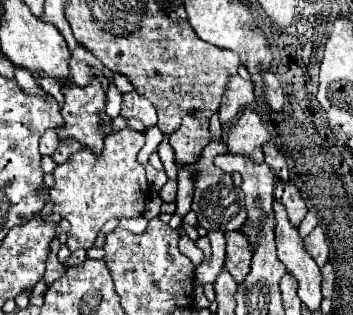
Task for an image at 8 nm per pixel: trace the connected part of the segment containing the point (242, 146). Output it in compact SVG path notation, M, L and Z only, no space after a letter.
M245 109L237 123L231 127L227 147L235 155L249 155L255 163L264 162L262 147L271 139L269 123L253 109Z

